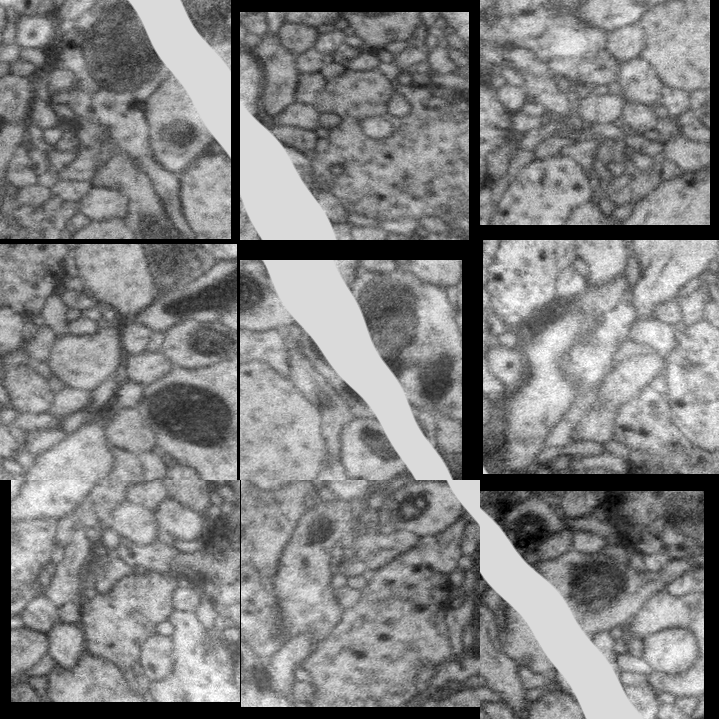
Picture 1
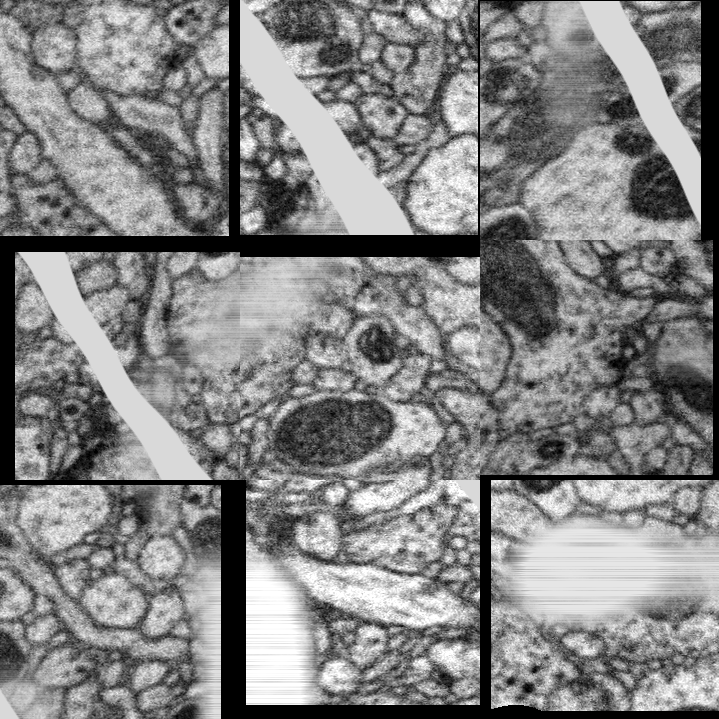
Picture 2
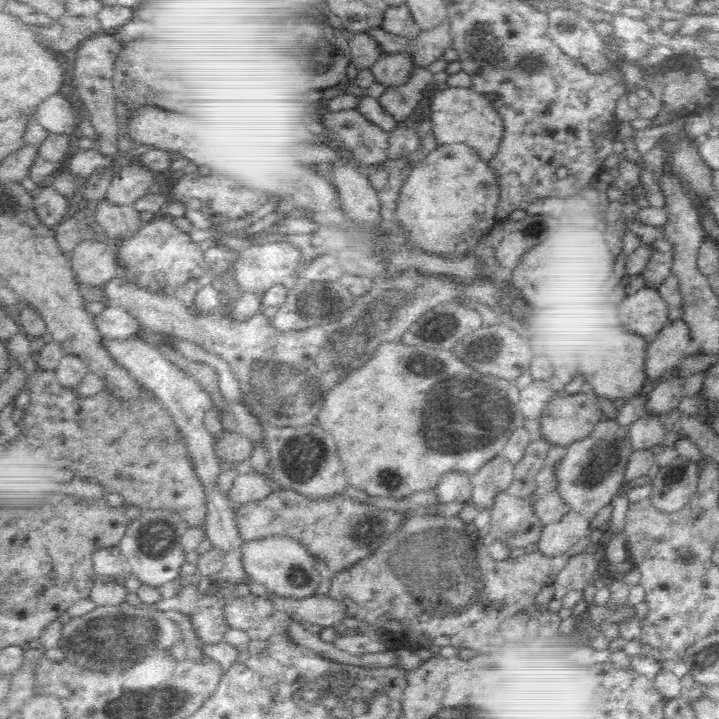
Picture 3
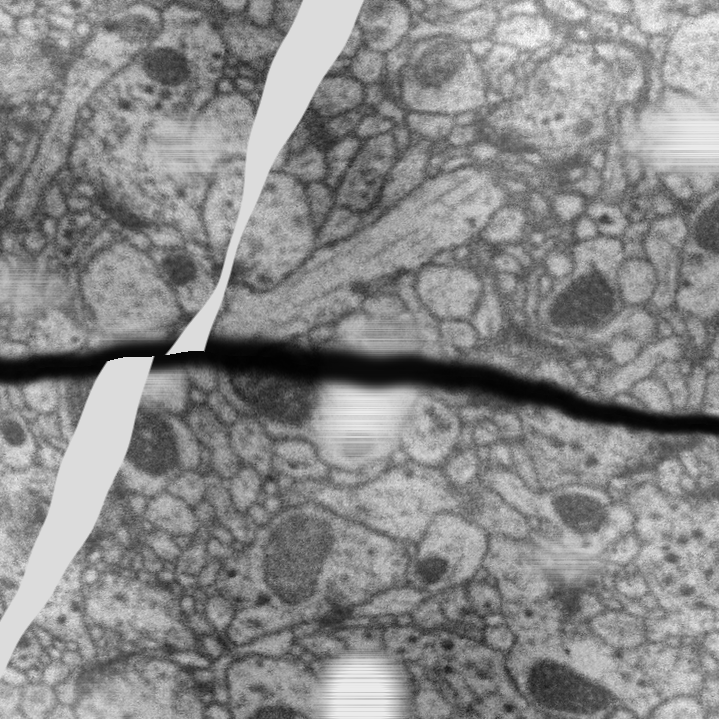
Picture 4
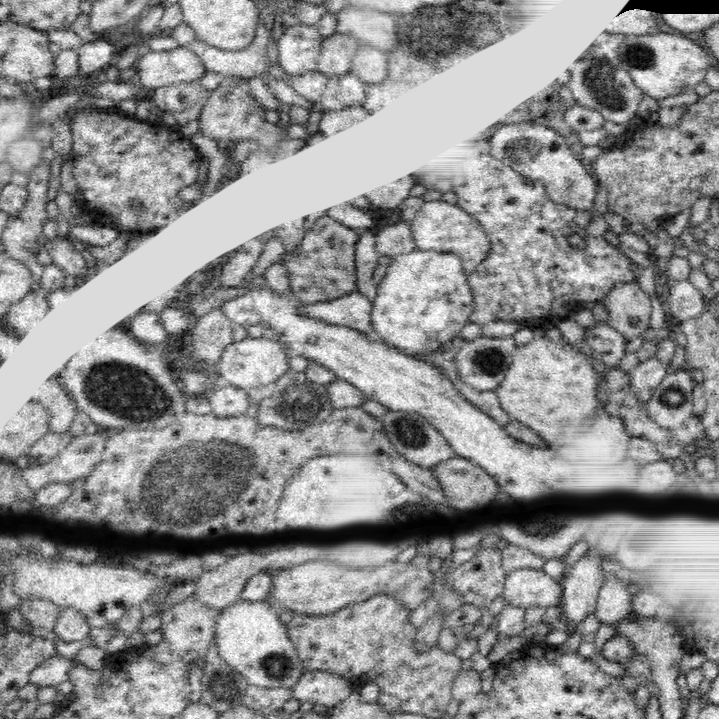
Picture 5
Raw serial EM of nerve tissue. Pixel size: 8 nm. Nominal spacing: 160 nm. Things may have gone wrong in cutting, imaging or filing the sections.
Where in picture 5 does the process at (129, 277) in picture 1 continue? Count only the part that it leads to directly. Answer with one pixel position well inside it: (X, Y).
(551, 386)

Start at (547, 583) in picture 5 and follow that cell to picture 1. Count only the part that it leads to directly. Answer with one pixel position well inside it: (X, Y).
(131, 520)

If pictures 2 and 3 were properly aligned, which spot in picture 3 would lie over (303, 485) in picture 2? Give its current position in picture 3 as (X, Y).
(78, 8)

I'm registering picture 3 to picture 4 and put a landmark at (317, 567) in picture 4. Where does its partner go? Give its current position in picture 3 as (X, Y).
(426, 580)

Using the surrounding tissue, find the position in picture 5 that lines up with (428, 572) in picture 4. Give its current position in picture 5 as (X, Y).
(262, 659)

